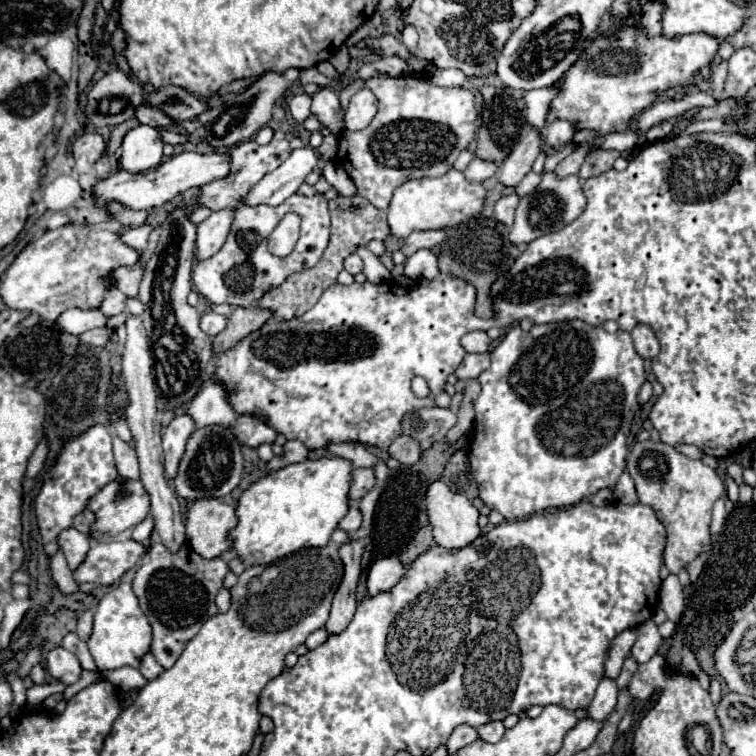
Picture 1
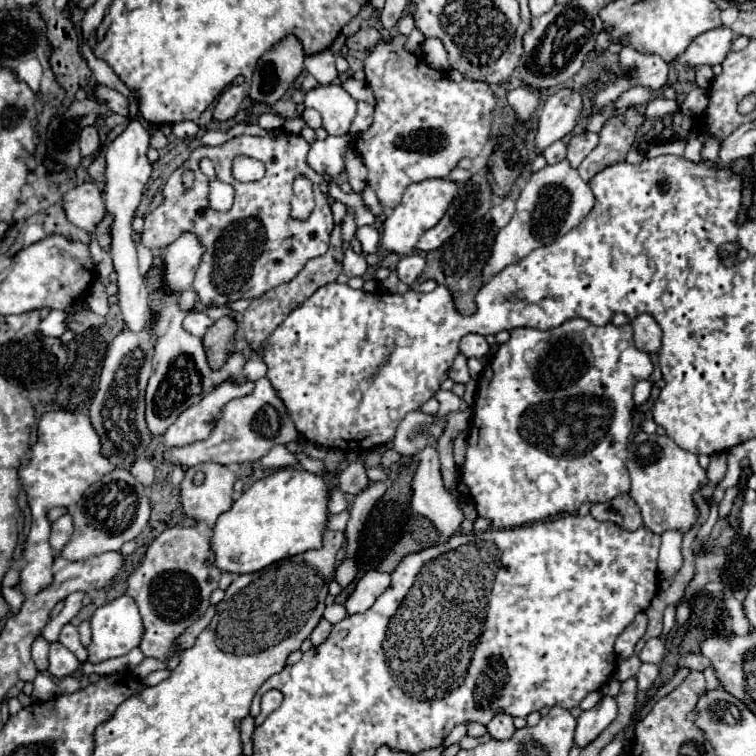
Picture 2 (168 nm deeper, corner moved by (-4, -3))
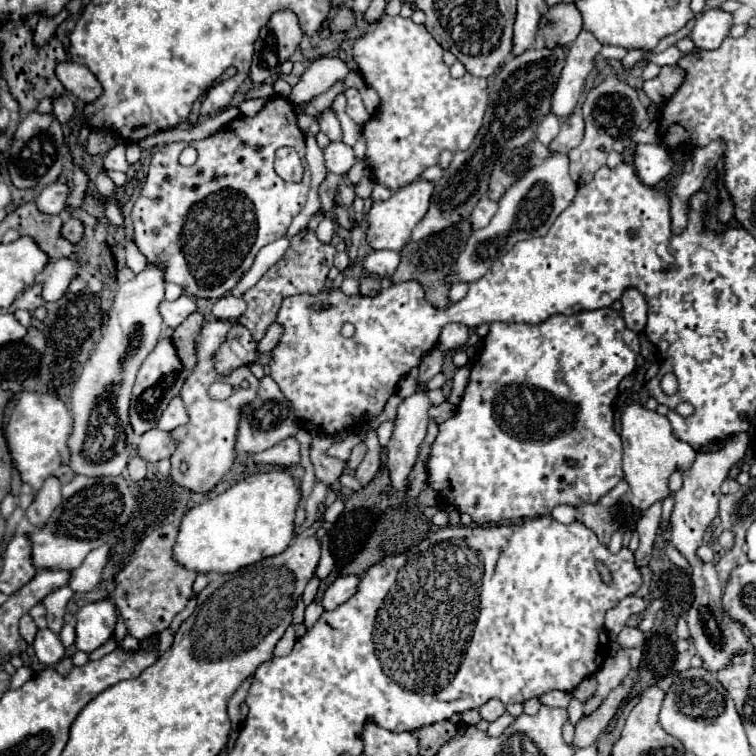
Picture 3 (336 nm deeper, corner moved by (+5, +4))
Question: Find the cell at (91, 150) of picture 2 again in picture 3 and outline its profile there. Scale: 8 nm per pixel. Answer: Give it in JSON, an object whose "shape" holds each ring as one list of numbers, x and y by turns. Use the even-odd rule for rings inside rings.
{"shape":[[61,94,53,100,53,114,59,122,69,122,73,116,73,102,69,94]]}

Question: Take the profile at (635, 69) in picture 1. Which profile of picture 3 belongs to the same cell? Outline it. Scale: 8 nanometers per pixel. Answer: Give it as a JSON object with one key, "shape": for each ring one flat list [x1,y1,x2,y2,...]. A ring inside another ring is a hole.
{"shape":[[709,8,705,10,691,32,691,40,701,50,715,50,721,46,721,42,729,36,733,16,721,8]]}

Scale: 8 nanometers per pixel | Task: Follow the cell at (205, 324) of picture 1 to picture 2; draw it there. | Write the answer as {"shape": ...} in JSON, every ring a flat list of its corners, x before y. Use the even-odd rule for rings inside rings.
{"shape":[[202,311,190,313,190,315,186,317,186,321,184,321,184,327,186,327,192,335,198,335,198,337,204,337,204,333,206,333,206,329,208,329,210,325,214,325,214,321,212,321,206,313,202,313]]}

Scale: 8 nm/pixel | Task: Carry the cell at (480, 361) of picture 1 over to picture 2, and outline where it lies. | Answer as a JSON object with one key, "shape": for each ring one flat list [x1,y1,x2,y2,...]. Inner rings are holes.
{"shape":[[458,355,454,359,454,365,448,373,450,379,454,379,456,383,468,383,470,381,470,373,468,373,468,359,464,355]]}

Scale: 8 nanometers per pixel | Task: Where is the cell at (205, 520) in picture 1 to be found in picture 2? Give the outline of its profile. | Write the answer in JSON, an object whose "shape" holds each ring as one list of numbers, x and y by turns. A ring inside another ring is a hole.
{"shape":[[202,463,190,467,180,485,184,513,196,523,206,523,212,529,216,519,222,513,230,511,230,505,234,503,234,481,236,475,228,467,218,463],[196,471,204,473,204,481,200,485,194,483]]}

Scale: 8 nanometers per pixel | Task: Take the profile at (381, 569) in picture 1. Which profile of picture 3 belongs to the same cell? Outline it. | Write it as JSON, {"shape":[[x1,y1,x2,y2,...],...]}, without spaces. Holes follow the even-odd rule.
{"shape":[[339,576,323,594,321,606,323,610,335,610,339,604,347,602,355,592,357,592,359,576]]}

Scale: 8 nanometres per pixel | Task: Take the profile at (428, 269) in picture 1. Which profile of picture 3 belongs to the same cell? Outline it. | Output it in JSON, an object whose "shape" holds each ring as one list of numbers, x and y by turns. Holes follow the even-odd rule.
{"shape":[[375,250,375,252,367,254,361,264,369,276,387,278,395,272,395,268,399,264,399,254,393,250]]}

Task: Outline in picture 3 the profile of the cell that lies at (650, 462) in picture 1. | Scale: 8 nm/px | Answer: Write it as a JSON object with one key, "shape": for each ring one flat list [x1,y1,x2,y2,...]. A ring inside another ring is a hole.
{"shape":[[637,402,627,404,621,412,621,440,623,440,623,472,633,492,631,504,637,510,647,510,653,502,667,498,669,476,677,468,681,470,689,468,697,454,687,442,681,442,673,434,667,416,661,416,655,410,649,410]]}

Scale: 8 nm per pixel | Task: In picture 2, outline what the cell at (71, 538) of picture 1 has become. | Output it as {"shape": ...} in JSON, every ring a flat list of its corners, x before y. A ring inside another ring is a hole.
{"shape":[[64,515,58,521,54,521,52,535,50,535,50,545,56,553,60,553,62,545,66,545,66,541,70,541,70,533,74,533,74,523,72,523,70,515]]}

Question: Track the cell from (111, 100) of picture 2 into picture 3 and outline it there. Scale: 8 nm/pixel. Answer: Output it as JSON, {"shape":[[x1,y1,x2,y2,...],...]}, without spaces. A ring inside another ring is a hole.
{"shape":[[71,60,59,62,55,68,55,74,67,92,71,92,73,96,85,102,93,102,95,98,101,96,101,84,97,82,97,78,77,62,71,62]]}

